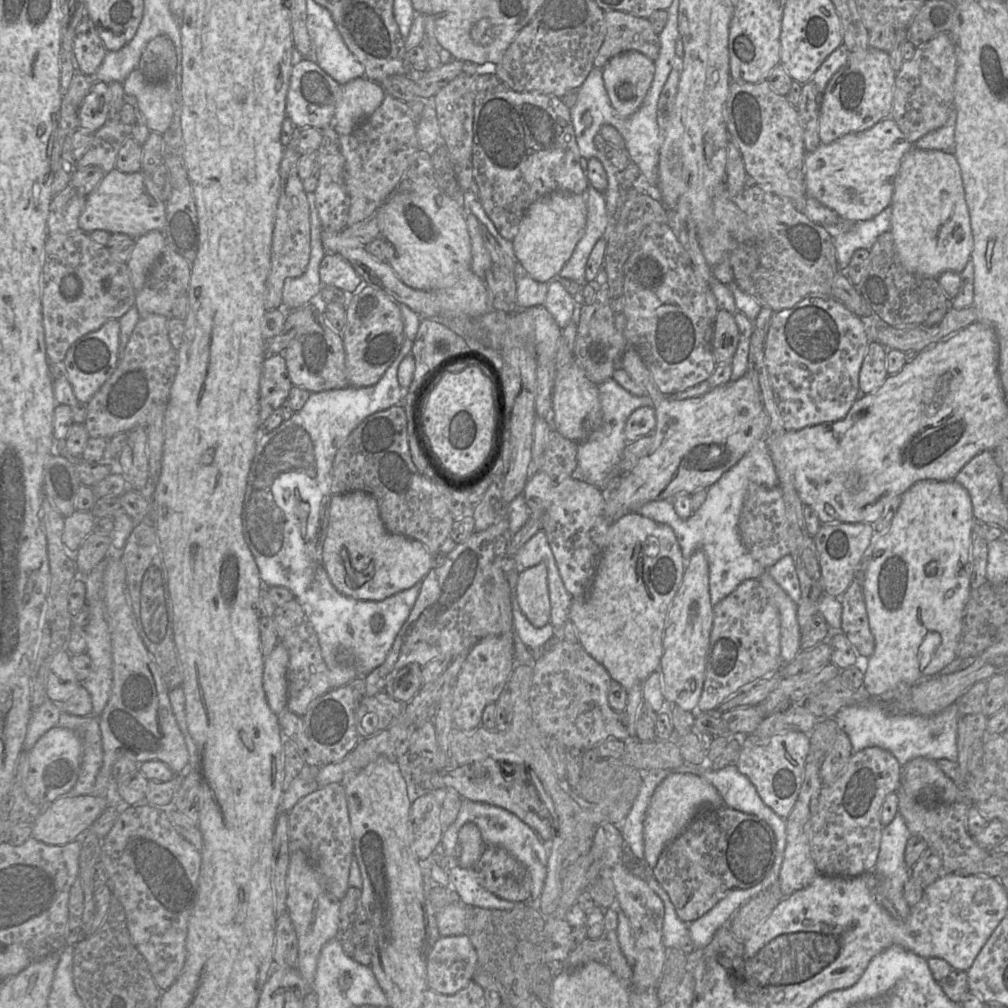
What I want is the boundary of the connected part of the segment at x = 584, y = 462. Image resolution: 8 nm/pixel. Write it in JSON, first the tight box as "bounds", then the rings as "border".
{"bounds":[572,378,652,492],"border":[[[609,378],[599,384],[599,397],[601,403],[600,425],[586,440],[578,443],[577,467],[572,477],[594,485],[603,492],[606,492],[619,477],[615,474],[615,471],[623,450],[628,443],[624,435],[628,417],[640,407],[652,406],[652,401],[647,395],[635,396],[631,394],[613,378]]]}

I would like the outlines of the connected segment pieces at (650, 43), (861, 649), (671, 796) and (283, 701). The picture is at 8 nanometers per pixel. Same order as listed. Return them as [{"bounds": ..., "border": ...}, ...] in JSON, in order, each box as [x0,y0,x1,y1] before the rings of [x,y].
[{"bounds":[594,10,660,68],"border":[[[611,10],[604,12],[604,20],[606,35],[594,59],[594,67],[603,68],[611,58],[630,50],[638,51],[655,62],[660,42],[648,18]]]},{"bounds":[840,563,875,658],"border":[[[863,563],[844,594],[840,597],[842,620],[840,630],[846,635],[856,653],[869,658],[875,649],[875,639],[871,633],[862,587]]]},{"bounds":[643,773,723,870],"border":[[[671,773],[655,789],[644,820],[643,860],[652,870],[664,848],[677,838],[704,808],[718,808],[723,801],[716,788],[692,773]]]},{"bounds":[262,641,289,715],"border":[[[281,641],[264,658],[262,686],[270,709],[278,715],[287,705],[289,653]]]}]

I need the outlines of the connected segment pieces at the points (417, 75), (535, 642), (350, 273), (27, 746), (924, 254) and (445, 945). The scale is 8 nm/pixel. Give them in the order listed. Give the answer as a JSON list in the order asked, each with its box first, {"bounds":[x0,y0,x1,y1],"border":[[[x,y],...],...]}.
[{"bounds":[407,60,464,99],"border":[[[453,60],[447,64],[441,64],[436,69],[428,69],[425,72],[411,71],[407,74],[419,88],[419,96],[424,99],[433,99],[434,96],[450,81],[463,72],[464,62]]]},{"bounds":[507,569,557,651],"border":[[[516,569],[507,572],[512,594],[513,630],[526,647],[532,651],[530,648],[542,648],[545,646],[556,635],[557,631],[550,623],[541,628],[535,628],[522,613],[515,597],[518,575],[519,572]]]},{"bounds":[319,253,367,295],"border":[[[327,253],[322,259],[319,277],[322,285],[336,287],[349,295],[367,285],[345,258],[334,253]]]},{"bounds":[23,699,61,751],"border":[[[48,699],[39,707],[32,709],[23,750],[30,751],[38,739],[49,729],[59,724],[61,707]]]},{"bounds":[890,146,973,278],"border":[[[913,146],[903,157],[894,180],[891,208],[890,231],[898,259],[904,268],[912,273],[933,278],[943,272],[960,273],[964,269],[971,257],[973,236],[961,170],[953,153],[922,150]]]},{"bounds":[428,934,476,995],"border":[[[466,934],[441,936],[428,954],[428,988],[445,995],[457,993],[472,981],[476,963],[476,950]]]}]

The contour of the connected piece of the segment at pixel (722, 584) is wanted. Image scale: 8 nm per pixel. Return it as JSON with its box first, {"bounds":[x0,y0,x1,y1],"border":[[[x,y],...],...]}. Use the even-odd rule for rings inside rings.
{"bounds":[637,439,779,605],"border":[[[764,439],[753,447],[729,470],[707,488],[707,497],[702,506],[687,519],[680,518],[671,500],[655,500],[642,505],[637,513],[656,522],[670,526],[677,538],[685,562],[696,550],[702,550],[709,566],[709,593],[711,605],[731,594],[743,581],[759,579],[764,569],[742,544],[738,533],[738,521],[743,501],[750,483],[767,488],[779,485],[772,457]]]}

